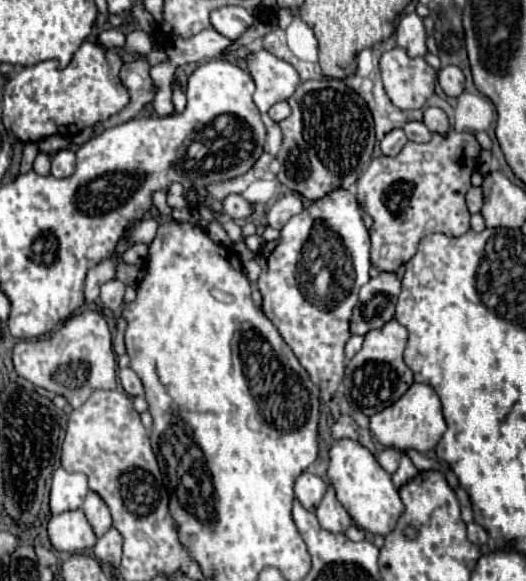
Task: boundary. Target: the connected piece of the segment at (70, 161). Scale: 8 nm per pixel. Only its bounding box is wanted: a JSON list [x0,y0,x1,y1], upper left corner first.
[51,149,75,177]

